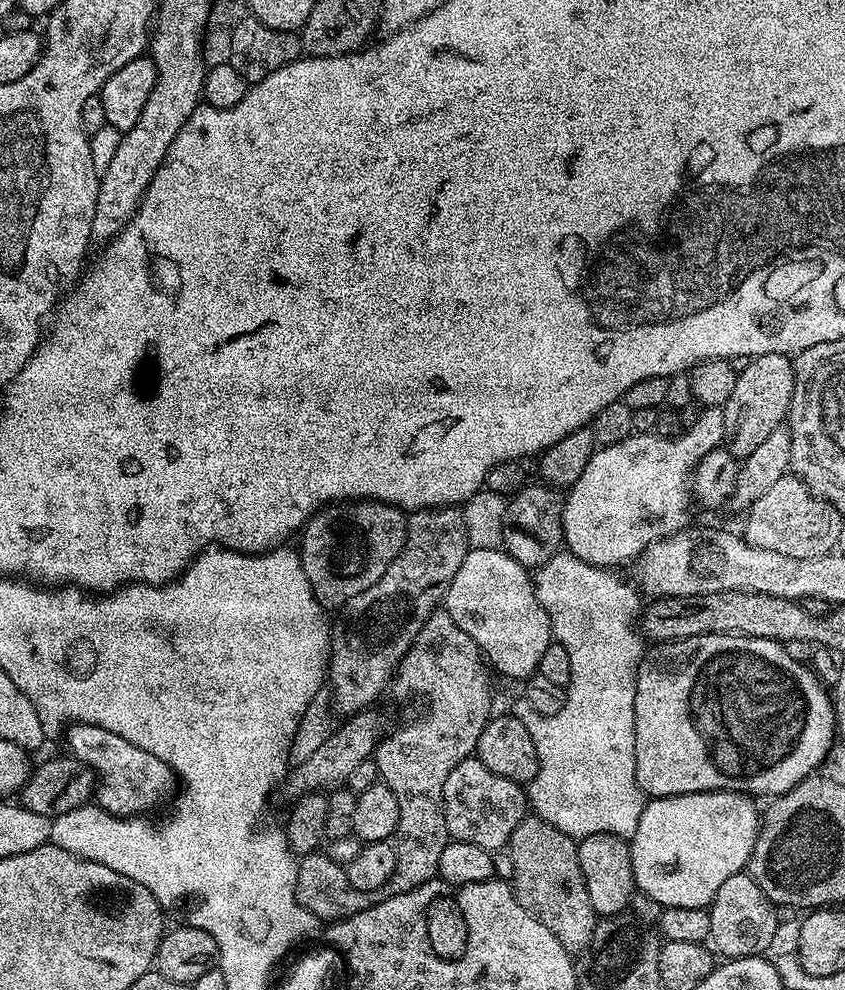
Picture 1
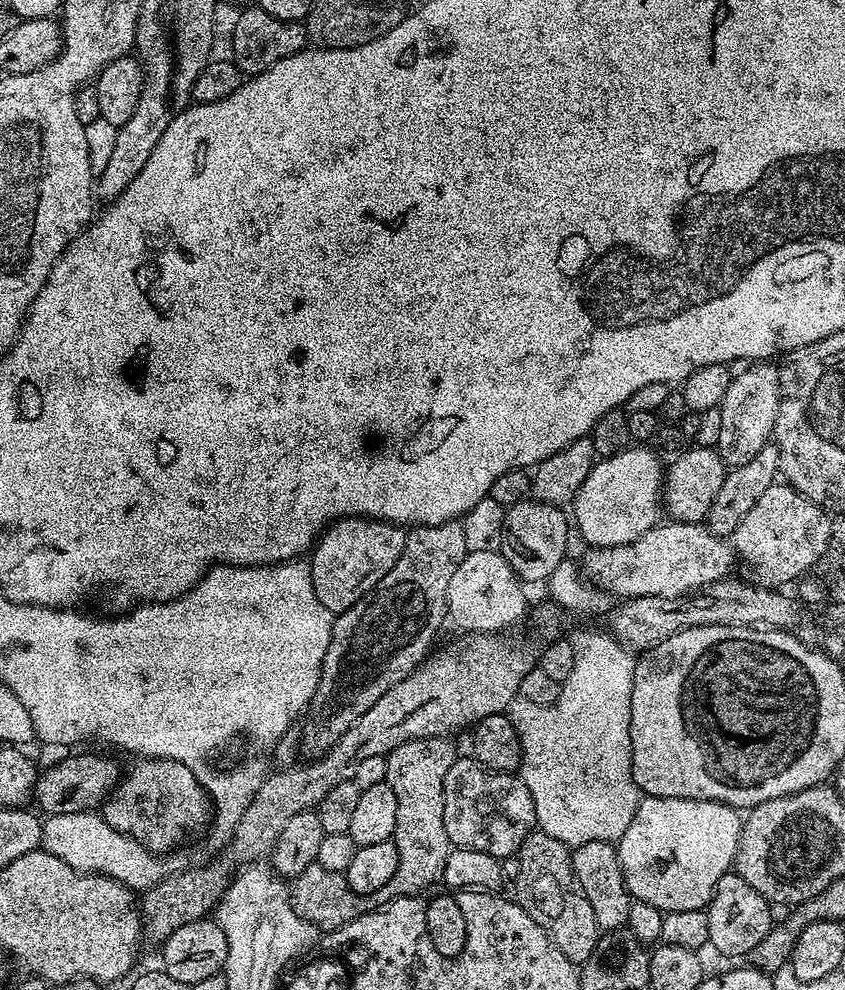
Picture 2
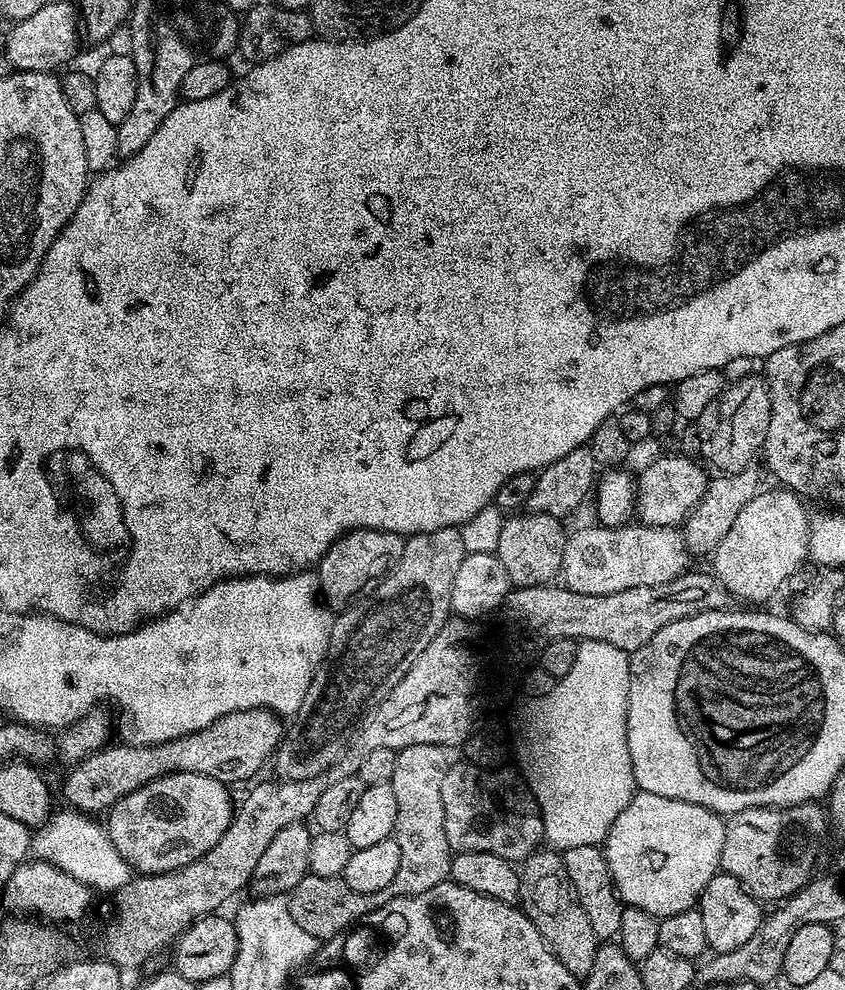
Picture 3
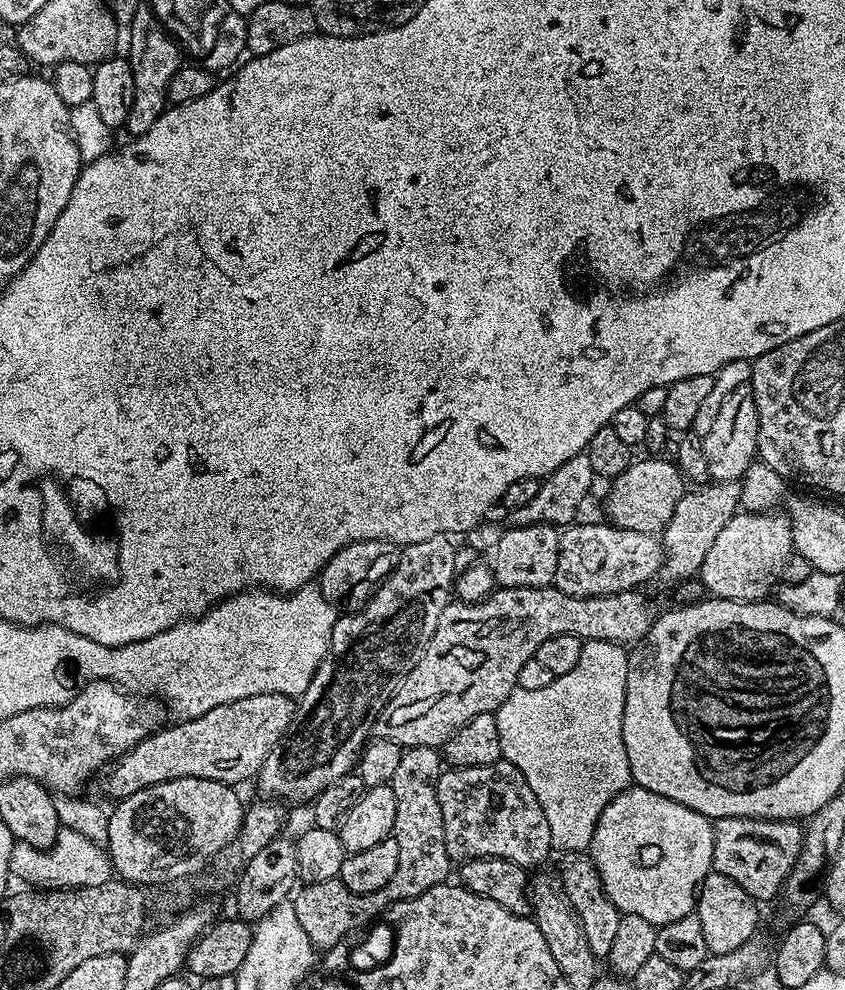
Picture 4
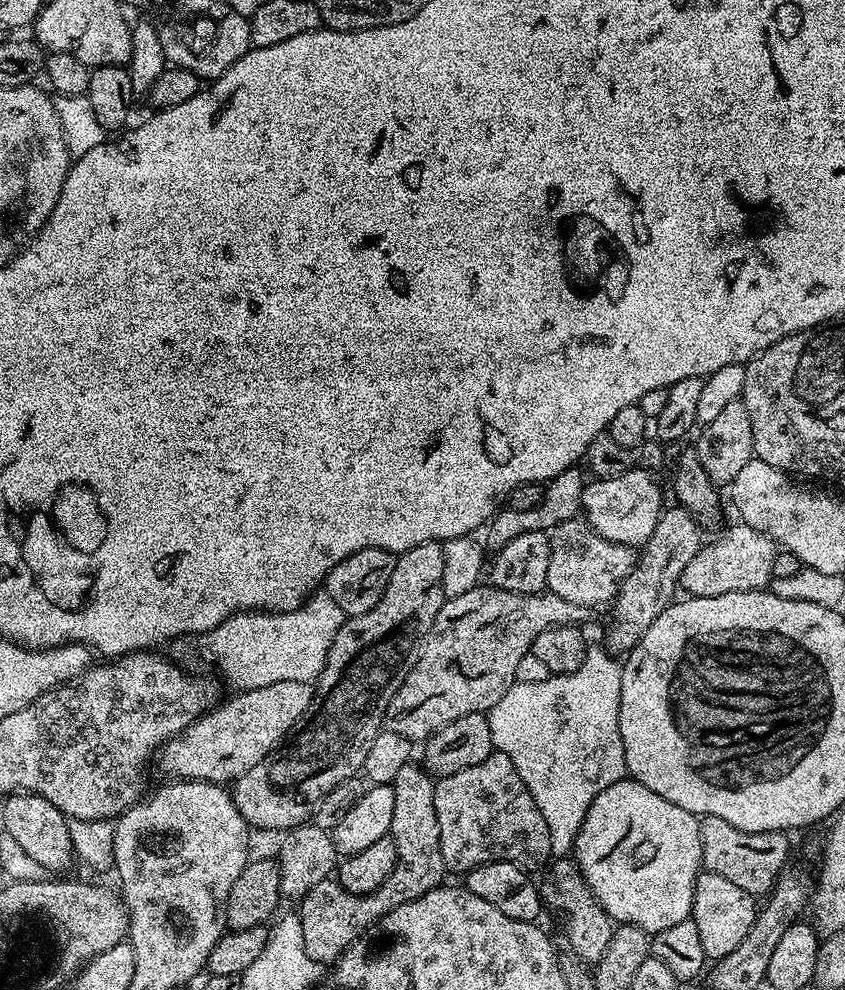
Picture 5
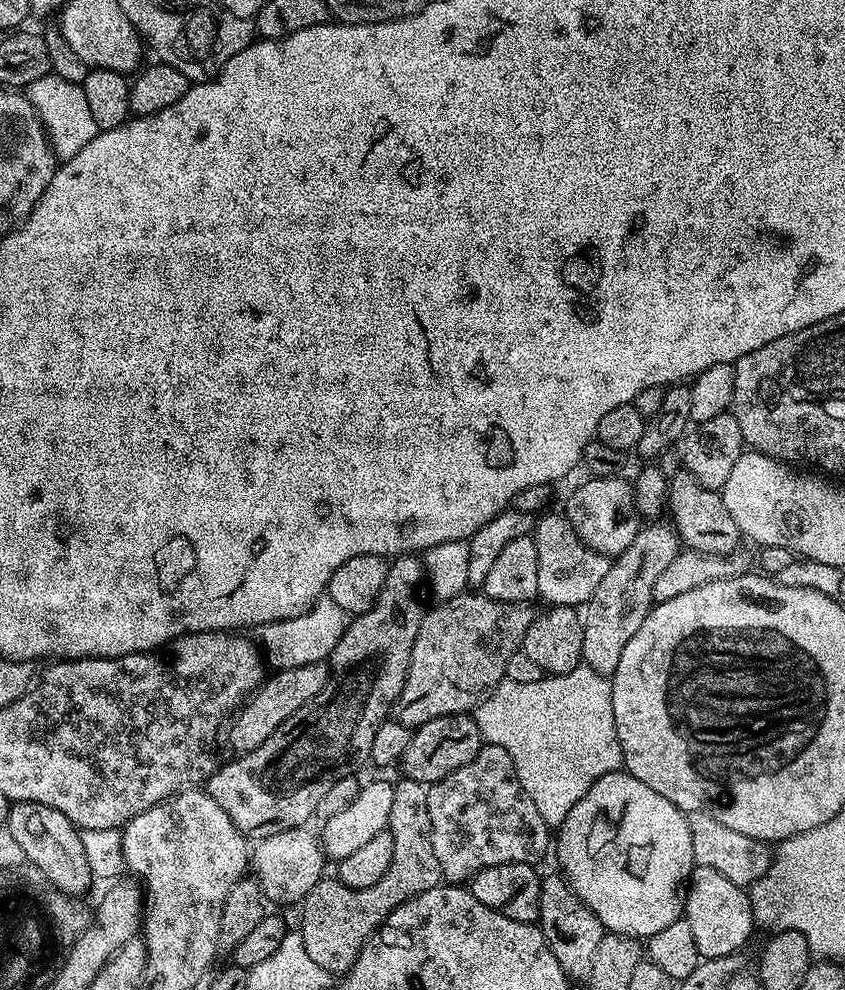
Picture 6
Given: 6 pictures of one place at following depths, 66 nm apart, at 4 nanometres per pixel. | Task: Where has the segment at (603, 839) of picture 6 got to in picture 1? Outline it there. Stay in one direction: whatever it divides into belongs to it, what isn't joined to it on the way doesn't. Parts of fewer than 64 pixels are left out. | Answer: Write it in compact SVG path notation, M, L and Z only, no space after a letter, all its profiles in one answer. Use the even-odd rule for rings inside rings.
M695 792L694 794L678 794L677 796L658 796L649 799L642 810L642 818L638 818L638 830L630 838L630 862L634 870L634 882L643 895L654 898L661 909L674 906L694 906L695 908L708 908L712 903L714 894L718 894L718 886L726 882L726 878L734 878L734 874L745 871L748 859L754 850L756 835L760 833L761 813L756 812L757 801L742 792Z

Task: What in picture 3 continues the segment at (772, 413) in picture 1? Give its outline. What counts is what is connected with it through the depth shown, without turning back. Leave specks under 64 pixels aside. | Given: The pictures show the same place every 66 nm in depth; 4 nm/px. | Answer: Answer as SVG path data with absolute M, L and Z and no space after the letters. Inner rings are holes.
M763 375L744 376L737 384L729 383L725 387L719 401L720 417L718 430L714 430L706 440L707 463L716 467L720 474L741 472L749 467L752 460L761 455L766 438L766 430L770 430L770 414L772 403L768 386Z

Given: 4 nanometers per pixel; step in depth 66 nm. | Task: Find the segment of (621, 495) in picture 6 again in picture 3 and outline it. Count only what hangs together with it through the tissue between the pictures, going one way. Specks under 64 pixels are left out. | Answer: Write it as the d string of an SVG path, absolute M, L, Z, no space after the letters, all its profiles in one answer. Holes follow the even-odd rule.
M660 454L657 460L650 461L641 470L640 480L638 476L634 484L636 490L635 519L641 524L662 526L663 528L676 528L683 525L684 521L688 519L688 515L699 506L702 494L708 488L709 473L704 473L705 465L703 463L700 465L698 461L700 460L683 454Z

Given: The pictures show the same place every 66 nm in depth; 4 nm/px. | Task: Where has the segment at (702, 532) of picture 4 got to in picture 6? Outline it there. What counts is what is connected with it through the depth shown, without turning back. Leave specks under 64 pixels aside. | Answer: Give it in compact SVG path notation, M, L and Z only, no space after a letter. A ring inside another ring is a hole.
M664 522L649 523L652 524L649 528L648 525L641 527L634 542L630 542L630 546L626 546L626 550L609 563L606 578L602 578L598 590L594 590L591 598L579 609L580 621L584 627L583 663L603 676L611 678L614 674L614 670L618 666L618 658L622 658L622 650L626 650L626 642L630 642L630 638L634 638L634 634L638 634L638 626L642 626L642 622L646 622L649 612L654 607L652 595L658 574L662 574L662 570L666 570L666 566L670 566L670 562L674 562L676 555L682 551L677 529L671 523L660 523Z

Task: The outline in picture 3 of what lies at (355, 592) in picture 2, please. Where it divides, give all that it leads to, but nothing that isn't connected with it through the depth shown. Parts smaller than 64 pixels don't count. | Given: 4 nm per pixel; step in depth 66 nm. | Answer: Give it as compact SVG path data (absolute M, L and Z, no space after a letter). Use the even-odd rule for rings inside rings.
M356 528L338 537L319 562L320 594L332 610L343 610L359 601L377 582L384 579L402 558L405 537L397 532L383 532L373 528Z

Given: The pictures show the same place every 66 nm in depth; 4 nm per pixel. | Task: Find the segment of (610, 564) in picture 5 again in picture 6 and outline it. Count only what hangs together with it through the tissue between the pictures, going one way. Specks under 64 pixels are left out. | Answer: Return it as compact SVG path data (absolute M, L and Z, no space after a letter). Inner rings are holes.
M559 511L551 512L541 515L530 533L538 550L539 599L545 600L545 605L548 606L582 606L591 598L594 590L598 590L602 578L606 578L610 560L581 542L576 531L570 526L567 516Z

